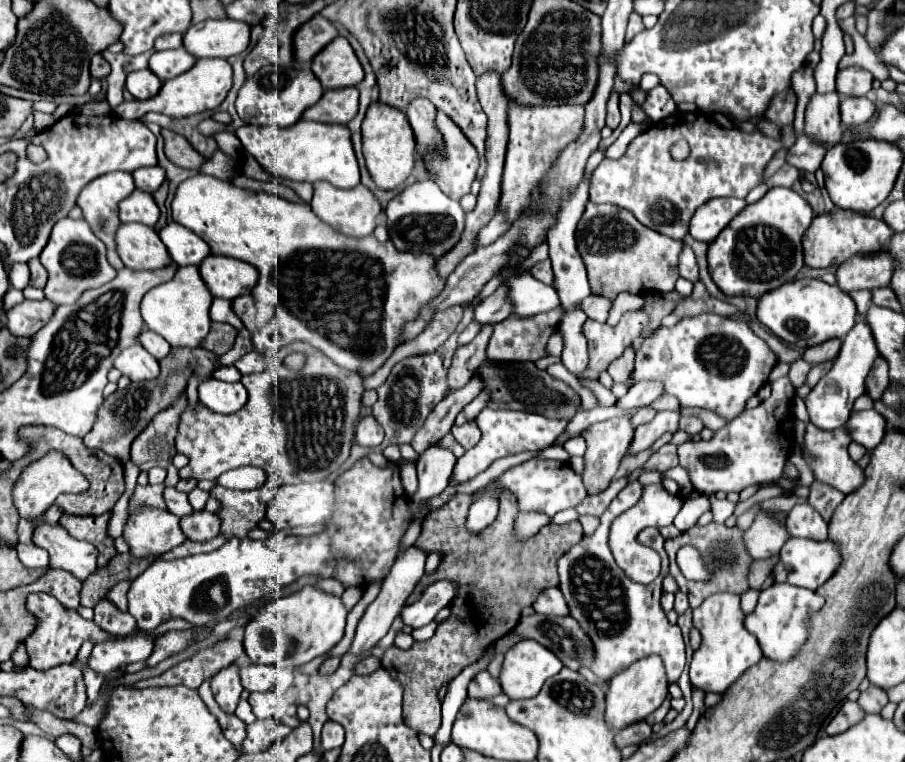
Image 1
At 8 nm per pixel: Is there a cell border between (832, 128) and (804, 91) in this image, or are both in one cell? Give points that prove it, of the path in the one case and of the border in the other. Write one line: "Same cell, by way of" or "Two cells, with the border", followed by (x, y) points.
Two cells, with the border (803, 133), (806, 123), (806, 105), (810, 103), (812, 95), (817, 92)

